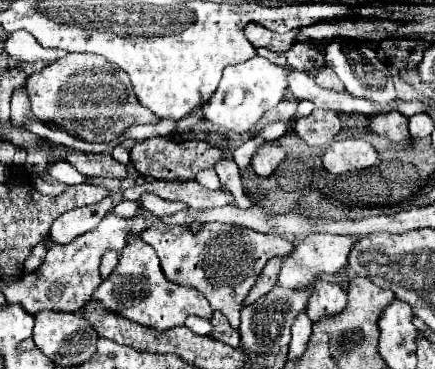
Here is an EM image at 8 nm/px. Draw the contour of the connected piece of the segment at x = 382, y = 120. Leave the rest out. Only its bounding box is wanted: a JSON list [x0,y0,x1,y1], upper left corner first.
[370,113,408,143]

